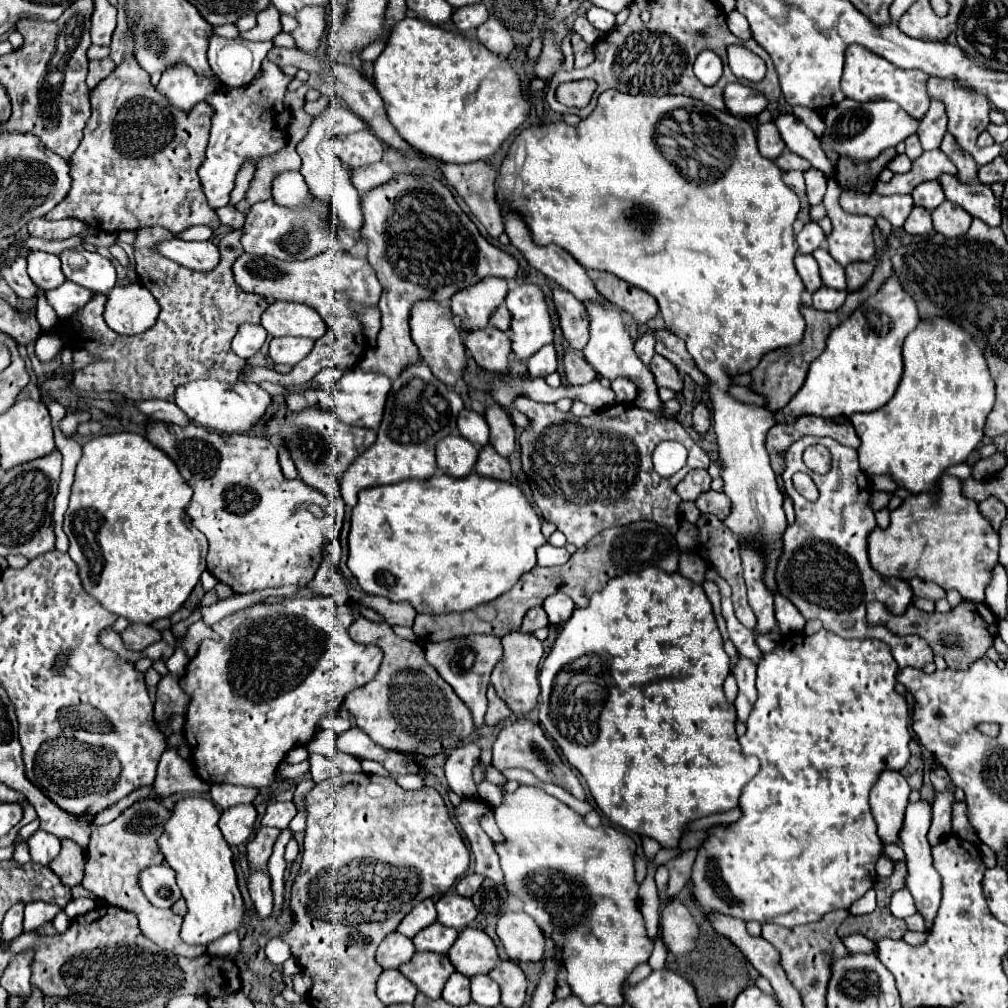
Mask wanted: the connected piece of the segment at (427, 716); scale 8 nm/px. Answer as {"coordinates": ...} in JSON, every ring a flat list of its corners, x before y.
{"coordinates":[[358,618,350,626,352,640,374,644,384,652,376,678,344,696,344,706,356,718,360,730,386,750,422,756,436,756,466,742,474,734,472,714,456,692,436,676,436,670,424,658,422,646,396,636,386,622,378,624]]}

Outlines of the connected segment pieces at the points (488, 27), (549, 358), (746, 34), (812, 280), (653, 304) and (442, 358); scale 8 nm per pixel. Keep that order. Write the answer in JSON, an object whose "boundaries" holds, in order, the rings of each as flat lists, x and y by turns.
{"boundaries":[[[490,18,486,24,482,24,476,36,484,46,488,46,492,52,500,56,508,56,514,50,514,38,506,30,506,26,496,18]],[[548,344,544,348,540,348,534,356,528,358,526,362,528,372,532,376,548,376,552,372,556,372,558,368,558,358,556,358,556,348,554,344]],[[736,9,726,15,726,22,729,30,741,40,752,38,748,21]],[[796,254,794,264,796,264,796,270,798,270,802,282,806,284,806,290,816,292,822,286,822,280,818,274,818,264,812,258,812,254]],[[588,270,596,290,614,306,624,310,628,316,632,316,638,324,646,324,658,314,658,302,648,292,630,286,628,282,616,278,608,272,594,272]],[[436,300,416,302,410,312,410,336,412,336,412,342,418,346,422,360,430,366,432,374,440,382,454,386,466,366,466,348,460,338,460,330,452,322,450,308]]]}

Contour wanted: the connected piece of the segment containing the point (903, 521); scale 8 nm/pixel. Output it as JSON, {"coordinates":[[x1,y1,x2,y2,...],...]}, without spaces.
{"coordinates":[[940,476,936,494,916,494,892,512,888,528,874,528,868,536,868,558,872,568,886,578,910,580,914,576,936,582,944,590,958,590,964,600,984,602,990,568,998,562,998,532,982,518,978,504,962,496,958,478]]}

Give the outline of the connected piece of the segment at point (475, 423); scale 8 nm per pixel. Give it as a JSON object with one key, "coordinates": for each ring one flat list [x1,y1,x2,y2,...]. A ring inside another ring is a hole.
{"coordinates":[[462,410,458,416,458,430,460,434,470,440,476,448,488,444,488,424,486,418,474,410]]}

